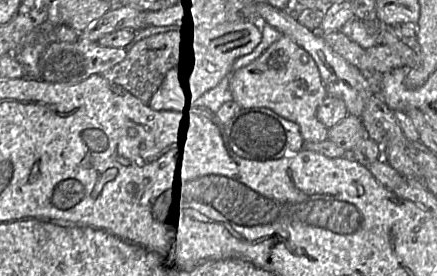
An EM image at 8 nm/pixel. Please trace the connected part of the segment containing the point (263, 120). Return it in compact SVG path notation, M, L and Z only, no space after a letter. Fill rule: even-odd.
M266 107L240 109L225 125L225 135L236 155L257 161L278 160L293 155L304 149L306 143L297 123Z

